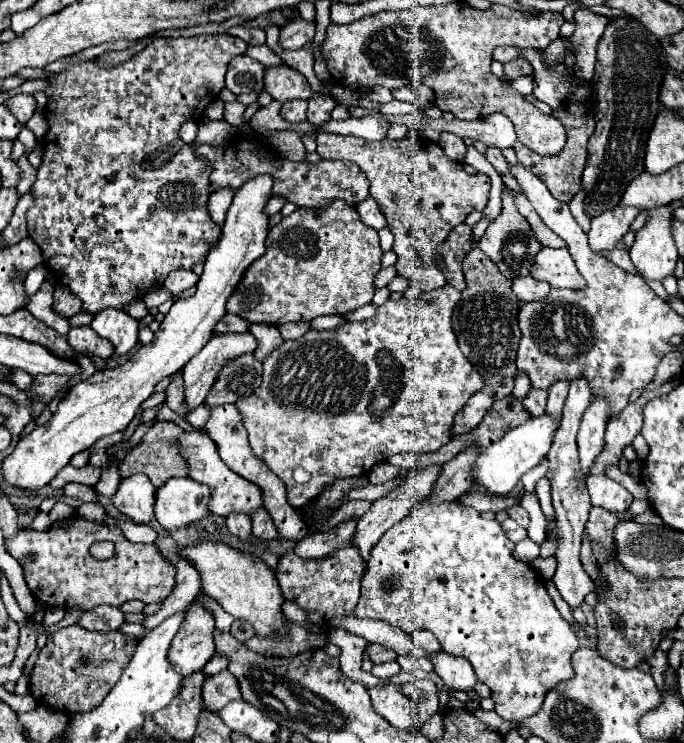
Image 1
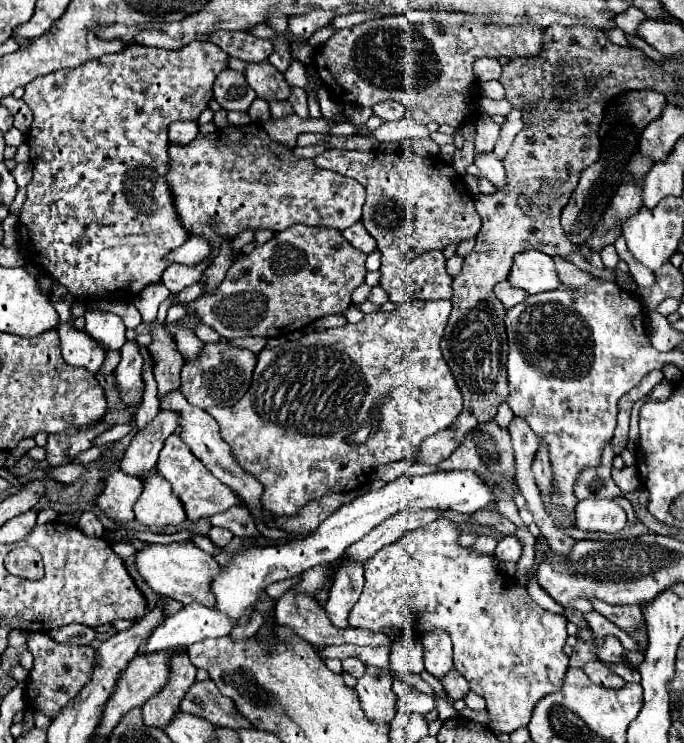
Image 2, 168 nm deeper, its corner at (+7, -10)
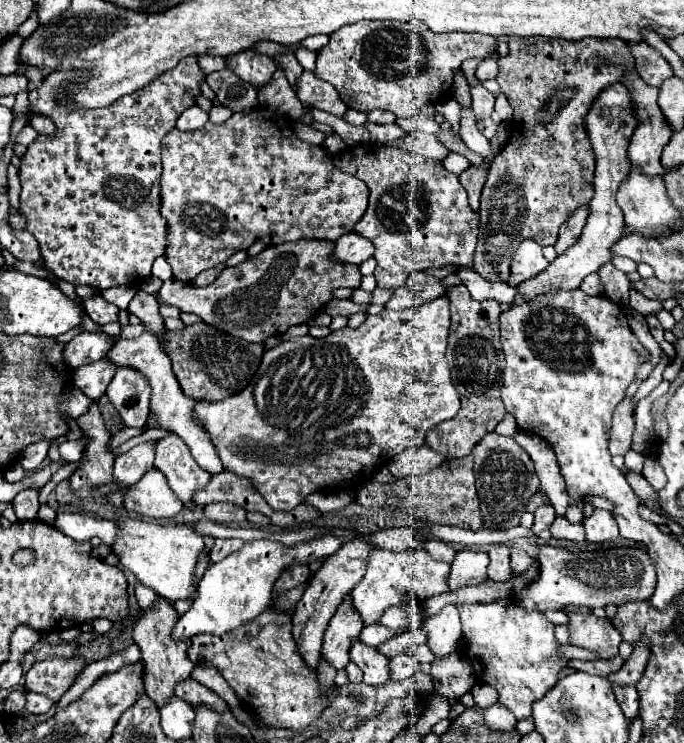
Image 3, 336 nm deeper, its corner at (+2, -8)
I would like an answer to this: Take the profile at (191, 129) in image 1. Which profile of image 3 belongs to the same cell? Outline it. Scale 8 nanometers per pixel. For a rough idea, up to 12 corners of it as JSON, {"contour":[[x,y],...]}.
{"contour":[[192,106],[180,114],[176,128],[182,132],[200,130],[208,112]]}

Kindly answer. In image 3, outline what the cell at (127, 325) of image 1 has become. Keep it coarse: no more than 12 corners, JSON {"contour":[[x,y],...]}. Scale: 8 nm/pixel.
{"contour":[[100,294],[84,300],[84,310],[100,326],[118,322],[120,308]]}

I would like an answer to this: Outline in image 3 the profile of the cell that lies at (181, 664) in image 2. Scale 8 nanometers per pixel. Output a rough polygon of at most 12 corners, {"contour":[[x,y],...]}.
{"contour":[[160,598],[134,626],[146,696],[174,698],[194,662],[190,640],[174,642],[178,614]]}

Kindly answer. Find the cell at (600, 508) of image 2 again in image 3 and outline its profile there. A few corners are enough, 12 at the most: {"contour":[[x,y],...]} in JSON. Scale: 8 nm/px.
{"contour":[[594,510],[584,520],[586,540],[618,538],[618,524],[610,510]]}

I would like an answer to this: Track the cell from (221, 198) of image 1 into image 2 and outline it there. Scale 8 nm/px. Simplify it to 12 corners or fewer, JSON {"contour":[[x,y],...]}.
{"contour":[[189,236],[165,260],[197,264],[209,254],[209,242]]}

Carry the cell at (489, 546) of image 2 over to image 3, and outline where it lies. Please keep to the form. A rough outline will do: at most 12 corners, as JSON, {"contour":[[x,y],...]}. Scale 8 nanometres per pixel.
{"contour":[[460,550],[452,562],[450,590],[482,584],[488,554]]}

